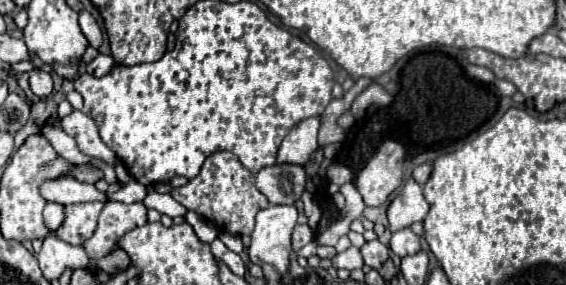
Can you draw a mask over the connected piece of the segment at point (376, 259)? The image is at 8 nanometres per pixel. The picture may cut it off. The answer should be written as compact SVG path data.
M366 241L364 247L360 249L362 251L362 257L364 257L364 263L372 269L380 269L382 263L388 259L388 247L382 245L380 241Z

